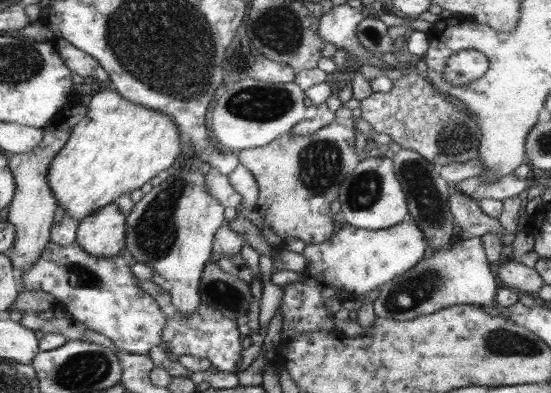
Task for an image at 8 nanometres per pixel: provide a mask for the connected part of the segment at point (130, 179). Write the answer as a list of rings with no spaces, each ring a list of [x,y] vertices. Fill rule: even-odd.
[[[113,87],[100,88],[88,105],[88,115],[74,127],[74,137],[69,137],[70,145],[66,145],[62,153],[57,153],[58,157],[54,156],[48,173],[49,185],[58,203],[65,209],[66,215],[78,220],[114,203],[114,199],[124,193],[140,190],[146,181],[172,167],[176,155],[180,155],[180,128],[169,114],[128,101]]]

